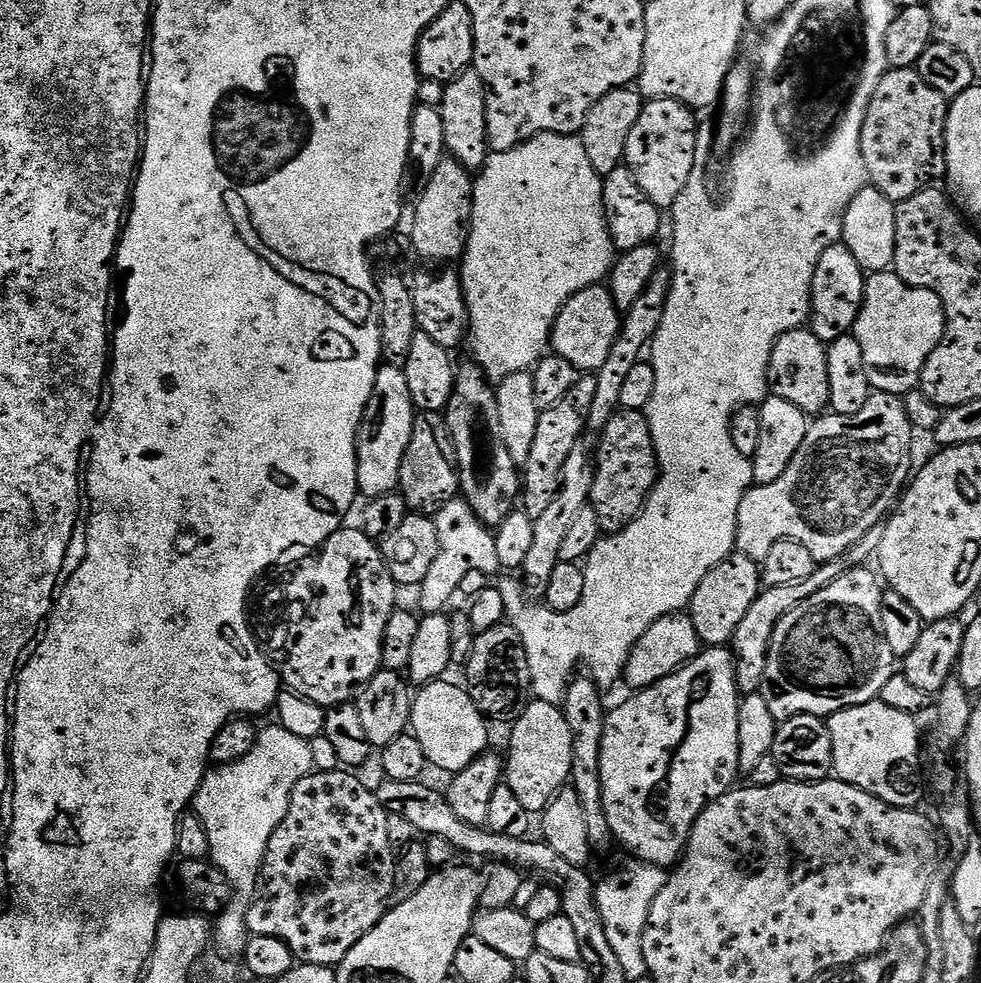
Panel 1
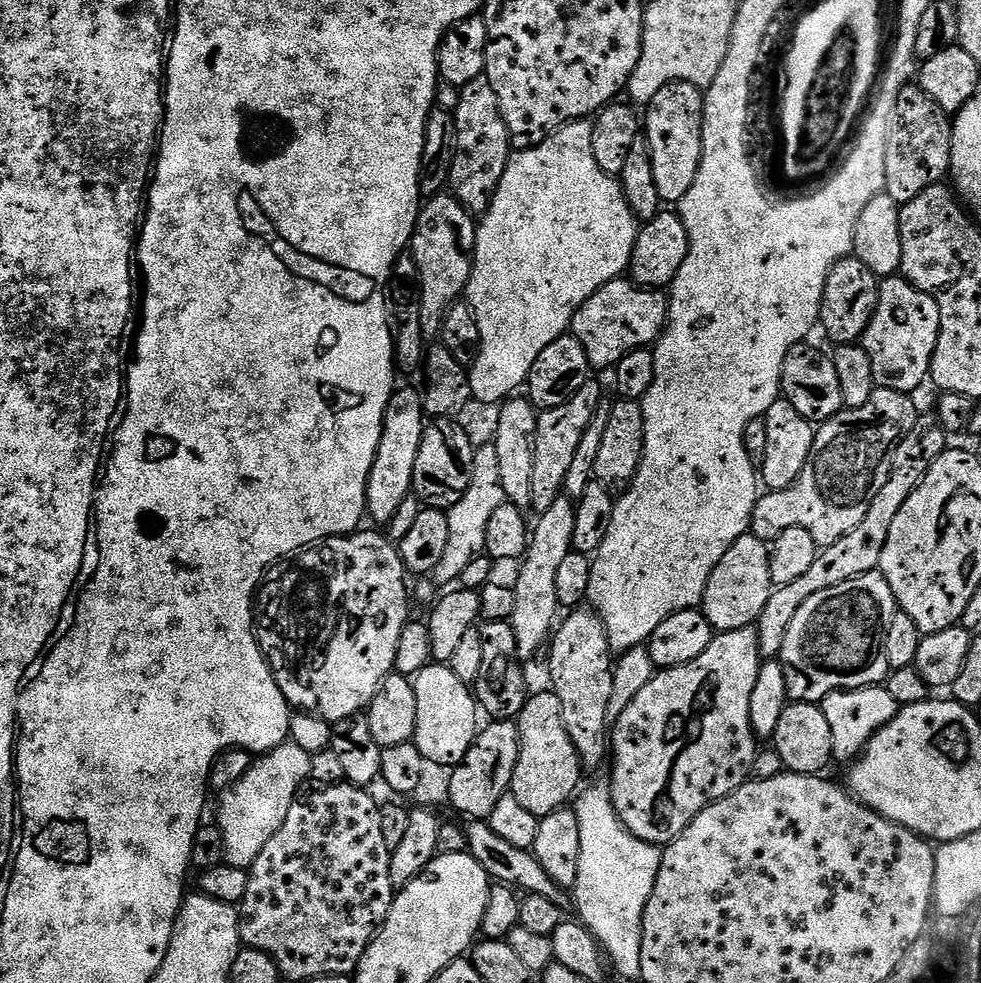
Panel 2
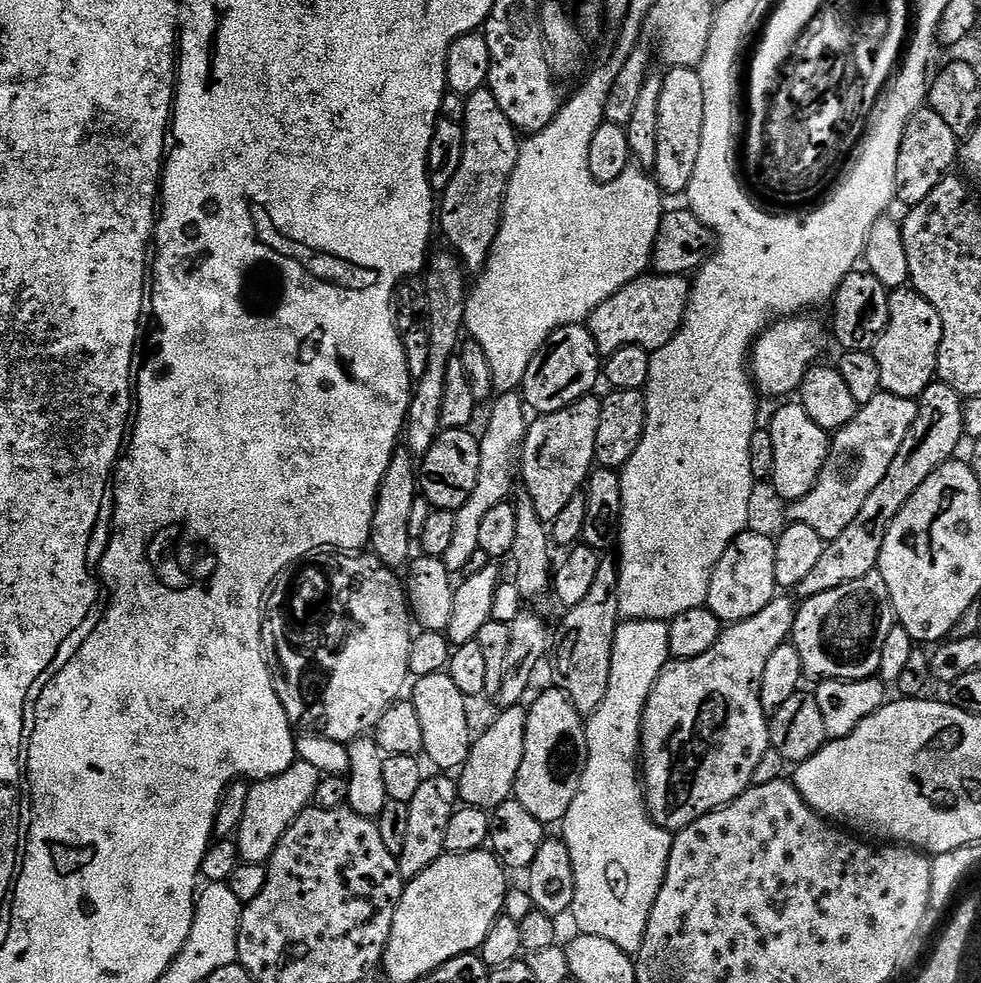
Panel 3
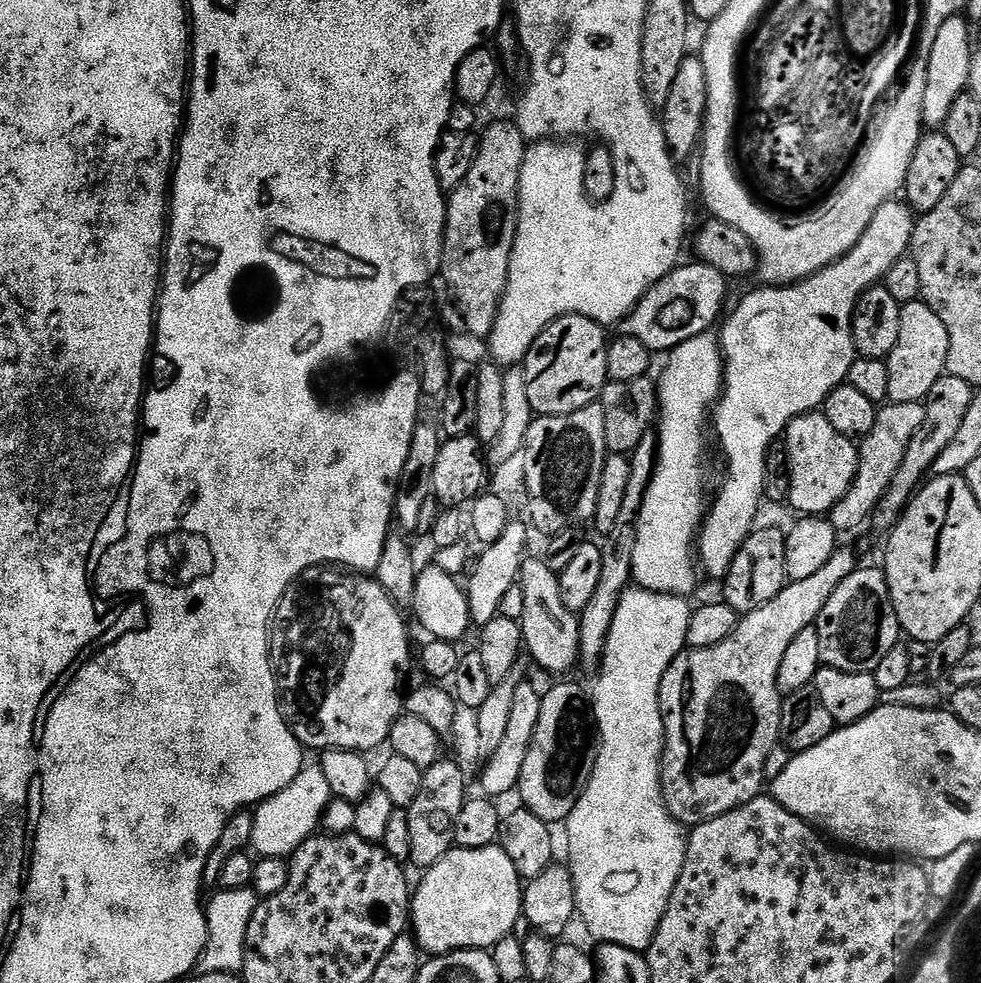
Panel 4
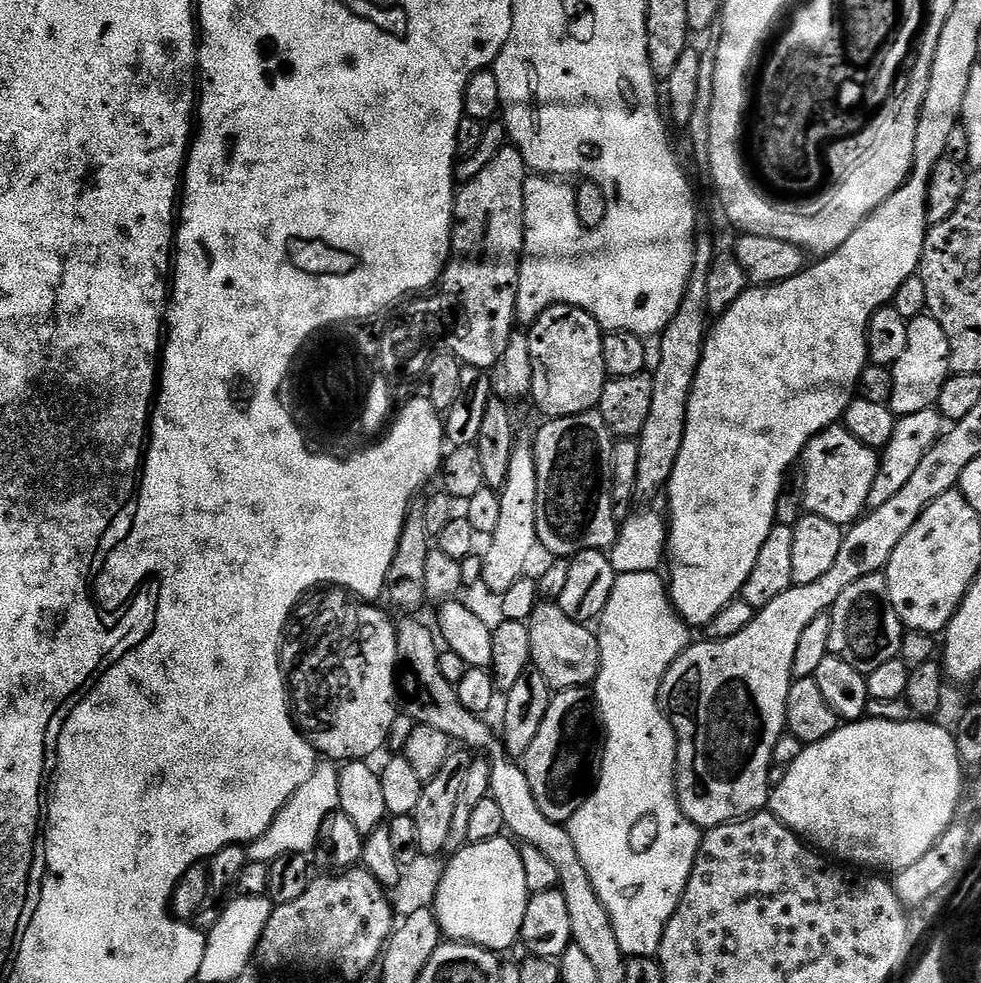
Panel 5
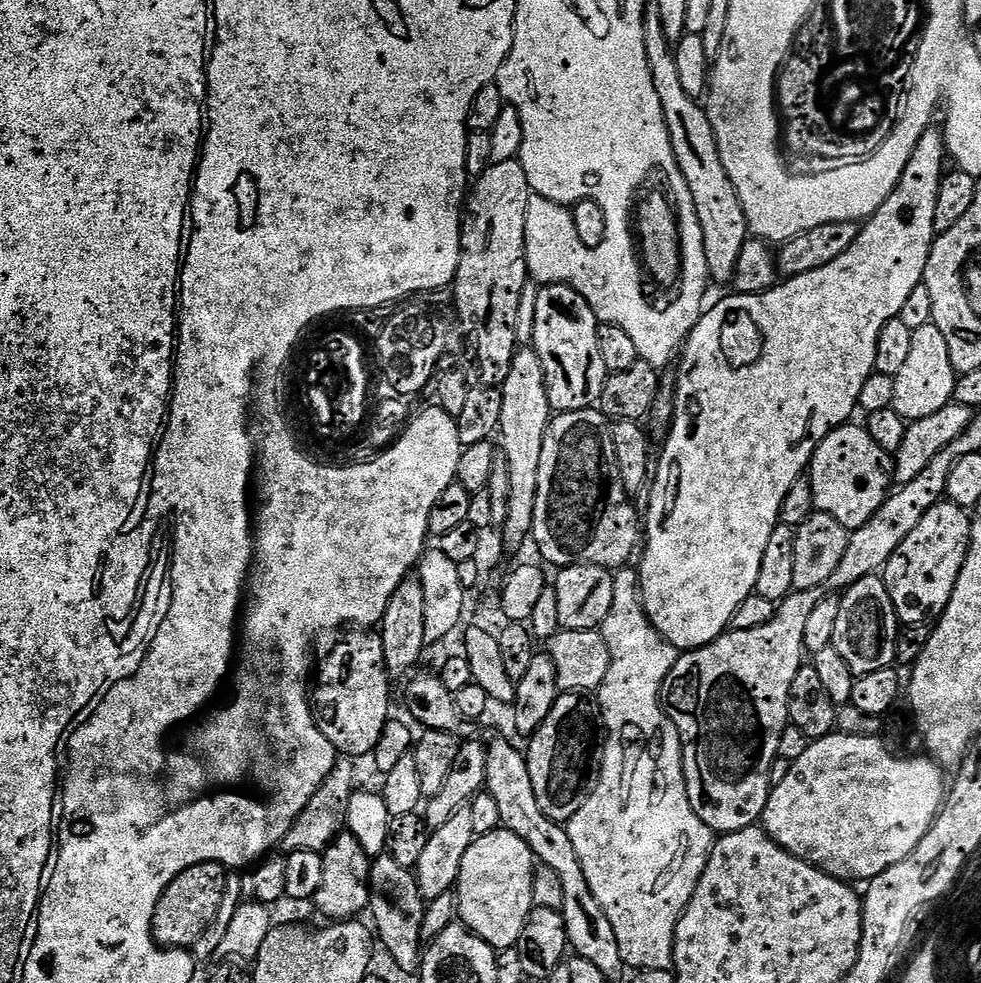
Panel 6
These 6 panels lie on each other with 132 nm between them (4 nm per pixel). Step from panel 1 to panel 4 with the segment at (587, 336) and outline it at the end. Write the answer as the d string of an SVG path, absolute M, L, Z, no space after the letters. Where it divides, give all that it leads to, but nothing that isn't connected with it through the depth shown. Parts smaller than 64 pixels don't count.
M691 263L685 268L673 268L670 274L666 274L666 278L646 290L646 294L636 303L632 313L623 320L623 335L638 338L638 342L642 342L642 346L646 346L654 354L667 354L682 342L709 331L713 327L711 324L716 319L721 319L725 311L724 303L728 300L729 277L714 270L714 266Z

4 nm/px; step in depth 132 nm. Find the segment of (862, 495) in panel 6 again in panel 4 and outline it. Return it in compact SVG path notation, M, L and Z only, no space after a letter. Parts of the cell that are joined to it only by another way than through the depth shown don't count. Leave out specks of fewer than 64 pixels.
M823 411L808 412L794 418L782 437L782 446L788 451L790 462L790 494L787 503L792 504L796 514L824 516L850 490L856 476L860 454L853 437L843 436L826 419Z

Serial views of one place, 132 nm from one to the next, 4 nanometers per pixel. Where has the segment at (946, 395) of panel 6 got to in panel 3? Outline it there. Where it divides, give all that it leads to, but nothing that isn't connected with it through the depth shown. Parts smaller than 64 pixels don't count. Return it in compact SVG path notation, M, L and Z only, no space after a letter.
M911 287L897 288L888 297L890 318L877 342L874 355L882 374L882 389L907 400L916 400L936 376L938 350L942 342L942 318L922 294Z

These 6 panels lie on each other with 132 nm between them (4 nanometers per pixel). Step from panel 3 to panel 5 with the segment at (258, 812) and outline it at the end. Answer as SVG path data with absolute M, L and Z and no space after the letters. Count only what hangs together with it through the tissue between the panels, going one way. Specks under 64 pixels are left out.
M324 758L316 765L316 773L313 774L278 810L278 814L264 834L247 845L248 859L254 862L262 862L269 865L273 860L282 858L282 854L294 854L302 852L311 853L318 842L318 834L322 830L322 822L330 813L337 811L340 806L338 798L338 778L340 777L340 768L333 761Z

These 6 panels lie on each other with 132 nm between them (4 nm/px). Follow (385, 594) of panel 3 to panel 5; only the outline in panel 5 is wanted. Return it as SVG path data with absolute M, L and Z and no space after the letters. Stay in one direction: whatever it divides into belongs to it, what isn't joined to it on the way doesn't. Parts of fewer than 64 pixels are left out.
M369 606L365 612L360 612L360 632L356 636L357 644L352 647L352 652L348 652L347 658L344 660L344 672L342 674L342 683L339 684L341 689L338 693L338 699L334 701L334 706L330 706L330 710L326 710L323 714L318 714L314 718L310 718L308 723L307 738L309 744L316 749L321 757L327 758L333 762L347 762L350 760L367 761L370 754L374 754L374 750L385 747L389 742L388 735L392 732L392 727L396 724L396 712L398 716L398 696L396 700L396 668L398 672L398 646L396 645L396 626L393 617L388 617L386 613L376 606Z

